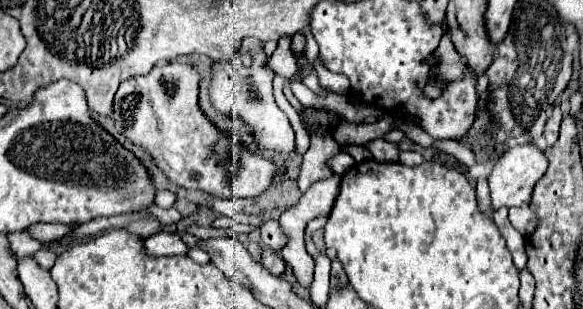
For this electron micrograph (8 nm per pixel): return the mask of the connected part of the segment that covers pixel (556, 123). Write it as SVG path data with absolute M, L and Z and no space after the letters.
M555 106L553 108L553 114L551 114L551 118L547 120L547 124L545 124L545 138L547 138L547 144L549 146L553 146L555 142L557 142L557 136L559 136L559 126L561 126L561 118L563 118L563 112L561 112L561 108L559 106Z

